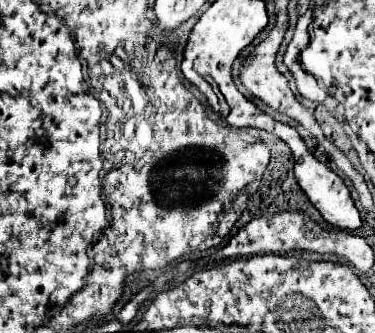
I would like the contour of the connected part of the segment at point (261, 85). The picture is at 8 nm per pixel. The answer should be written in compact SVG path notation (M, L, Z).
M269 33L269 39L265 39L265 41L261 41L243 61L241 61L241 71L239 71L239 75L241 75L241 83L243 83L243 87L253 95L253 97L257 97L257 99L261 99L265 105L269 105L273 111L281 111L281 113L285 113L287 117L291 117L291 119L295 119L299 125L303 125L305 129L309 129L309 133L321 143L321 145L331 145L329 147L329 157L331 157L331 161L337 165L337 169L339 171L343 171L347 177L351 177L353 175L353 165L349 163L349 159L337 149L337 147L333 147L333 143L331 141L327 141L325 137L323 137L323 133L321 133L321 127L317 125L317 121L313 119L313 111L311 109L307 109L305 105L301 105L297 99L295 99L295 95L293 95L293 91L289 89L289 83L287 83L287 79L277 71L277 67L275 67L275 55L277 55L277 49L279 49L279 43L277 43L277 39L271 39L271 33Z

